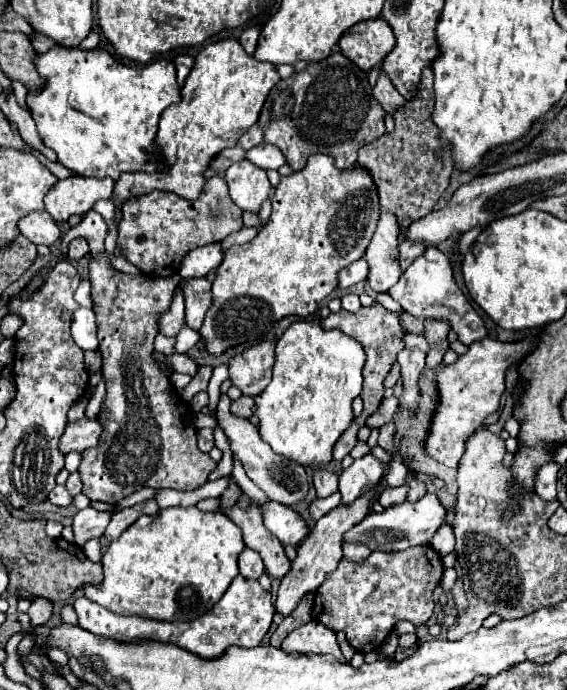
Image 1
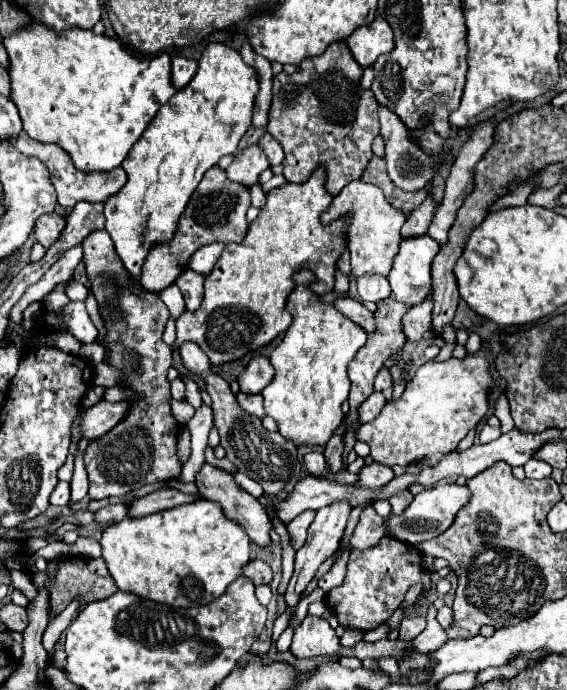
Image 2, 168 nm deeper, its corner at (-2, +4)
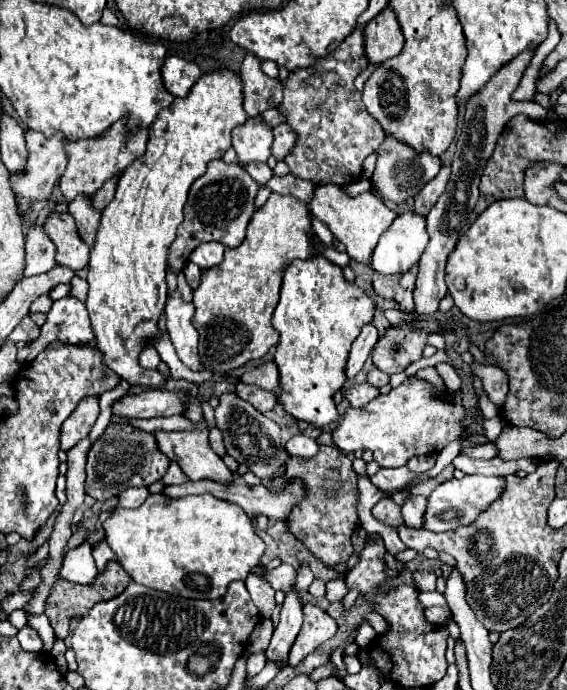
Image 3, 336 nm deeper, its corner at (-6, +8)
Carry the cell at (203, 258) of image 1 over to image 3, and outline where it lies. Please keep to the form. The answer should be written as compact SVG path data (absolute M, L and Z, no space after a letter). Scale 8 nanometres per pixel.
M204 242L192 252L190 262L198 264L202 270L208 270L208 268L214 268L216 264L220 264L222 256L224 256L224 244L220 244L220 242Z

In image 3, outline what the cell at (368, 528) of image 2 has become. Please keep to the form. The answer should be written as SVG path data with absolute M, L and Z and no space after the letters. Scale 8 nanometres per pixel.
M384 498L380 500L374 508L372 508L372 514L376 520L380 520L382 524L386 526L392 526L394 530L398 530L400 526L404 526L404 520L400 516L400 506L392 502L392 498Z

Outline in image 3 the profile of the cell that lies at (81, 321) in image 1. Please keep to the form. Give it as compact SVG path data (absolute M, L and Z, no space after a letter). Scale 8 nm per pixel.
M74 296L56 300L52 304L52 310L46 314L42 336L36 342L30 342L19 349L17 361L28 364L54 340L60 340L64 344L86 344L94 340L94 330L84 302Z

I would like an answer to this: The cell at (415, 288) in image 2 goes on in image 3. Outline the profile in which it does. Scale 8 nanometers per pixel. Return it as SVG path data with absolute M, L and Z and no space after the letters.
M414 212L400 214L394 224L384 232L380 244L372 254L372 266L380 276L406 274L420 262L428 246L426 220Z

